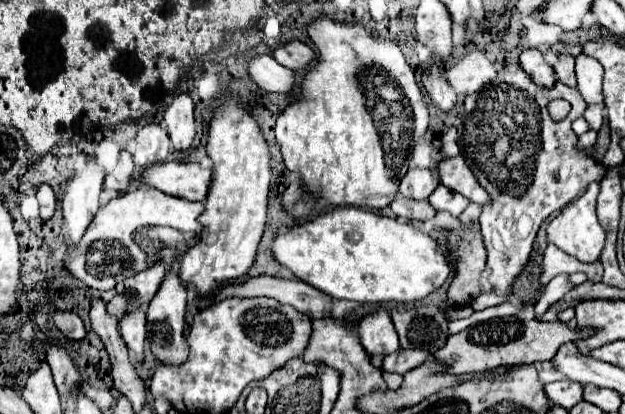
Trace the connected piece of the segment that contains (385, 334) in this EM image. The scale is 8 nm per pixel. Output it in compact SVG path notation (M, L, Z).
M378 308L372 314L366 314L358 324L360 342L370 356L374 354L392 354L400 348L398 334L394 330L392 318L386 308Z

